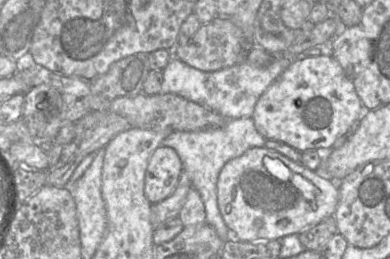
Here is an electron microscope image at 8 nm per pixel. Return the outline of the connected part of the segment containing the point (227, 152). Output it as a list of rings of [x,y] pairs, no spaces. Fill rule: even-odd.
[[[251,117],[230,119],[220,128],[203,131],[187,132],[174,131],[162,140],[161,145],[173,148],[183,164],[191,185],[195,188],[204,203],[206,223],[210,225],[217,235],[224,241],[237,240],[226,226],[217,203],[217,183],[220,171],[231,159],[244,154],[253,147],[264,147],[266,139],[257,131]]]

